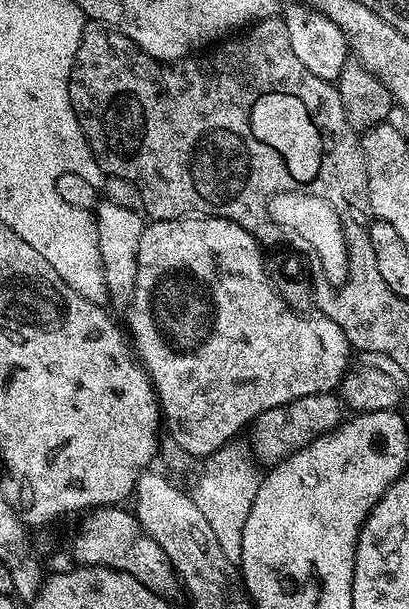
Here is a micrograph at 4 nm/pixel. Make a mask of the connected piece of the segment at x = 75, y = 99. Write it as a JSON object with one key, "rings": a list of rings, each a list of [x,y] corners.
{"rings":[[[281,17],[260,19],[237,37],[227,38],[211,51],[214,51],[211,55],[199,54],[197,57],[163,63],[141,51],[131,39],[115,31],[113,27],[87,26],[76,49],[74,67],[70,70],[70,104],[88,141],[90,151],[98,160],[99,168],[107,176],[127,178],[128,181],[134,182],[140,191],[145,214],[147,216],[150,214],[151,220],[217,217],[240,225],[249,235],[258,231],[254,237],[257,239],[259,235],[270,235],[270,223],[266,223],[266,214],[262,215],[262,199],[266,199],[270,191],[278,191],[278,187],[290,187],[290,167],[302,167],[302,143],[326,143],[326,155],[322,155],[322,159],[346,159],[346,163],[354,159],[354,163],[358,163],[360,147],[354,147],[354,139],[359,136],[359,132],[355,131],[346,119],[337,86],[333,82],[316,77],[316,73],[311,73],[296,58],[296,53],[292,53],[292,44],[288,41],[288,29]]]}

